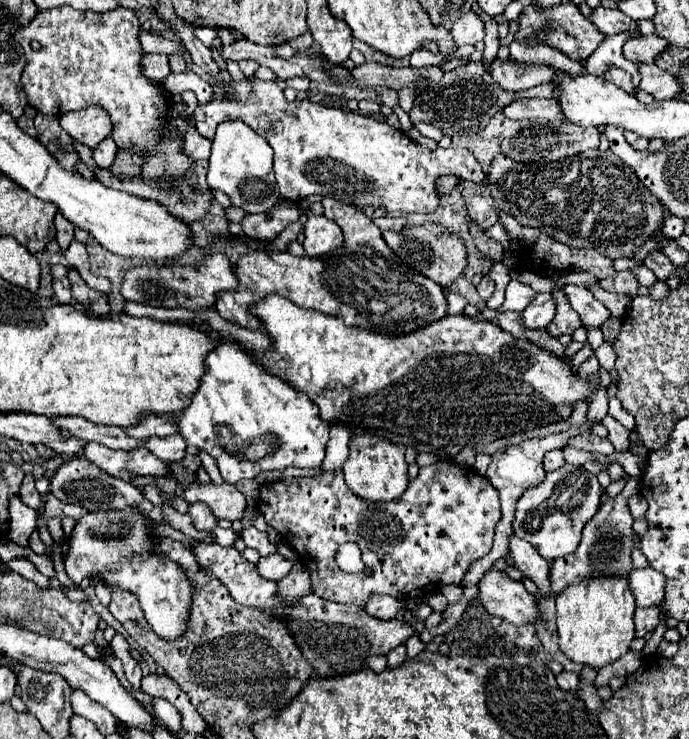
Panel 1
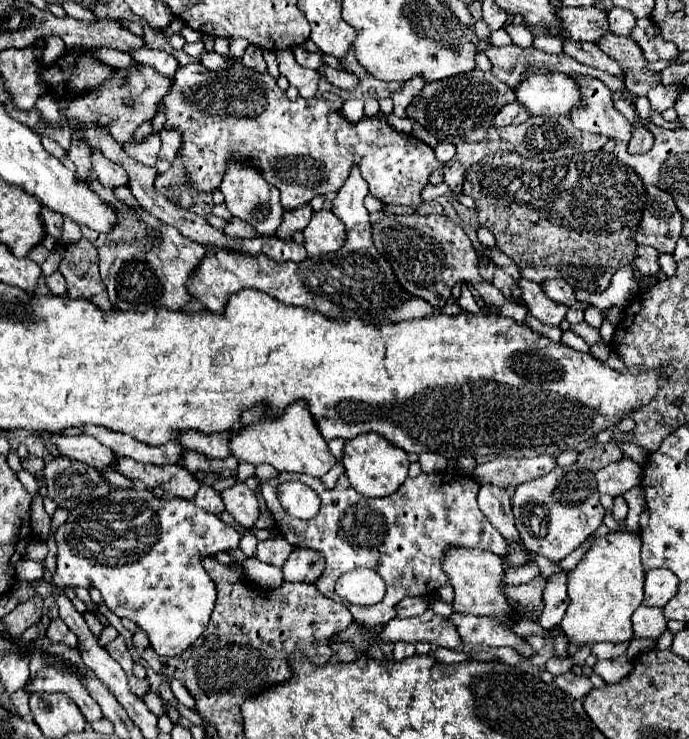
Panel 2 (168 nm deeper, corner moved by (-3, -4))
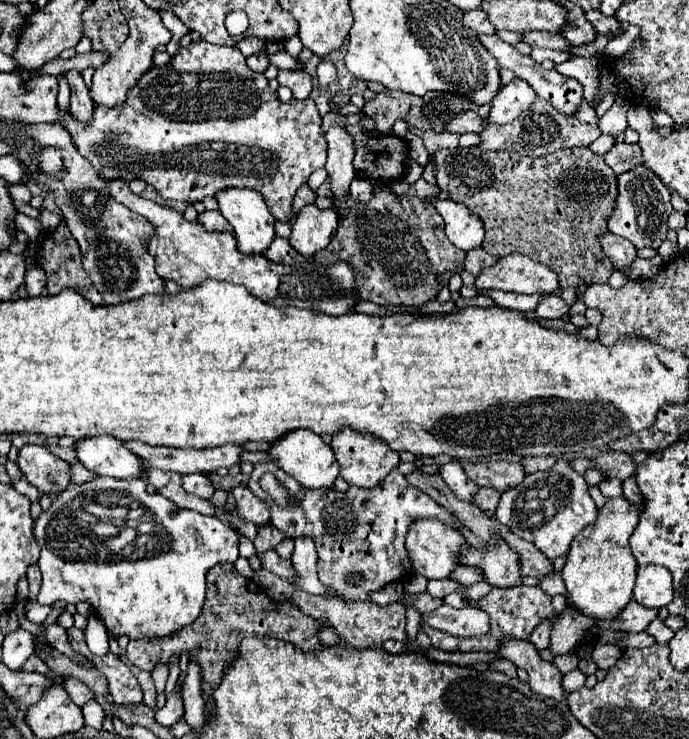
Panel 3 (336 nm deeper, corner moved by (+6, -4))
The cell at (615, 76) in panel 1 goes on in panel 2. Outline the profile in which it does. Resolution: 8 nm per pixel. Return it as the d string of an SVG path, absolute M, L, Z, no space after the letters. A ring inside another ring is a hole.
M563 42L563 52L581 64L599 68L615 78L623 78L621 64L617 64L617 60L613 60L611 56L605 56L605 52L601 52L595 42Z

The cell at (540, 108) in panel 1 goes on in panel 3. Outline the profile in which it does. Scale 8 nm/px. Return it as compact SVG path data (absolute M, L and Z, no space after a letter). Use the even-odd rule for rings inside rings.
M466 110L456 114L448 124L446 124L446 132L450 134L464 134L464 132L480 132L482 130L482 120L476 112Z

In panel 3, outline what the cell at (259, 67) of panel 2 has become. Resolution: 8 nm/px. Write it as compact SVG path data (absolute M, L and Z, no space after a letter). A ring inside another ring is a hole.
M262 50L260 54L254 54L248 58L248 66L254 70L254 72L266 72L266 68L270 66L270 60L268 60L268 52Z

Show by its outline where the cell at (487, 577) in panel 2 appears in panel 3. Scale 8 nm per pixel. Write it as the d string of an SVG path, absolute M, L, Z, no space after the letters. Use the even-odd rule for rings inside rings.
M414 520L406 536L406 548L412 560L412 568L416 568L416 574L426 578L448 578L458 564L456 558L458 558L458 552L462 550L460 548L462 544L466 544L464 536L454 528L440 524L440 520Z

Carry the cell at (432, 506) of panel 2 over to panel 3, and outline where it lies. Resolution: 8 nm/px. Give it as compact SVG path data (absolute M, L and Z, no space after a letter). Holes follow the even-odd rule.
M272 462L256 464L254 472L250 474L248 488L256 492L258 498L268 500L272 508L272 520L270 524L282 530L288 538L298 536L312 536L318 548L318 576L320 582L330 586L340 598L344 600L368 600L368 594L374 590L384 588L390 582L408 580L414 576L412 562L404 548L404 538L410 528L410 522L422 516L436 516L444 524L458 528L460 524L452 518L452 514L436 504L430 496L414 488L406 482L406 478L394 468L388 478L384 478L384 484L378 484L376 488L356 488L352 486L348 492L336 492L336 490L306 490L302 500L294 504L292 508L278 506L270 494L266 494L260 486L262 474L274 474L278 482L282 482L288 488L290 496L296 496L298 490L302 490L296 480L290 480L284 472L280 472ZM348 574L360 574L364 580L356 586L350 584Z

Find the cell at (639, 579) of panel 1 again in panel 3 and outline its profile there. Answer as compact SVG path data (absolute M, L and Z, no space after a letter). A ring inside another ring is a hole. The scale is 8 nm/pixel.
M640 566L634 600L646 608L662 608L672 602L672 574L664 566Z

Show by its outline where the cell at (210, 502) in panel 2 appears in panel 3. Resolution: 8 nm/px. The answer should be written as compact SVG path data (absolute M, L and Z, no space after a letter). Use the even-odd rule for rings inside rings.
M188 474L188 476L182 476L182 486L186 492L190 494L196 494L200 498L206 498L210 500L212 494L214 494L214 486L210 482L210 478L206 474Z

